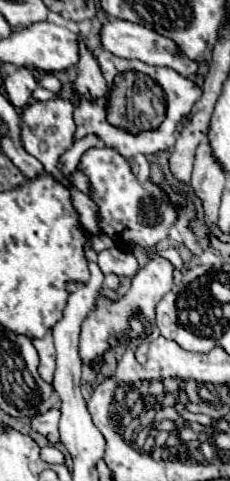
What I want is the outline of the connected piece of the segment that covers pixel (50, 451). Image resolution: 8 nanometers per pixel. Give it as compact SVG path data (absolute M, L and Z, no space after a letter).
M44 446L40 454L42 454L42 460L48 464L64 464L64 454L56 446Z

